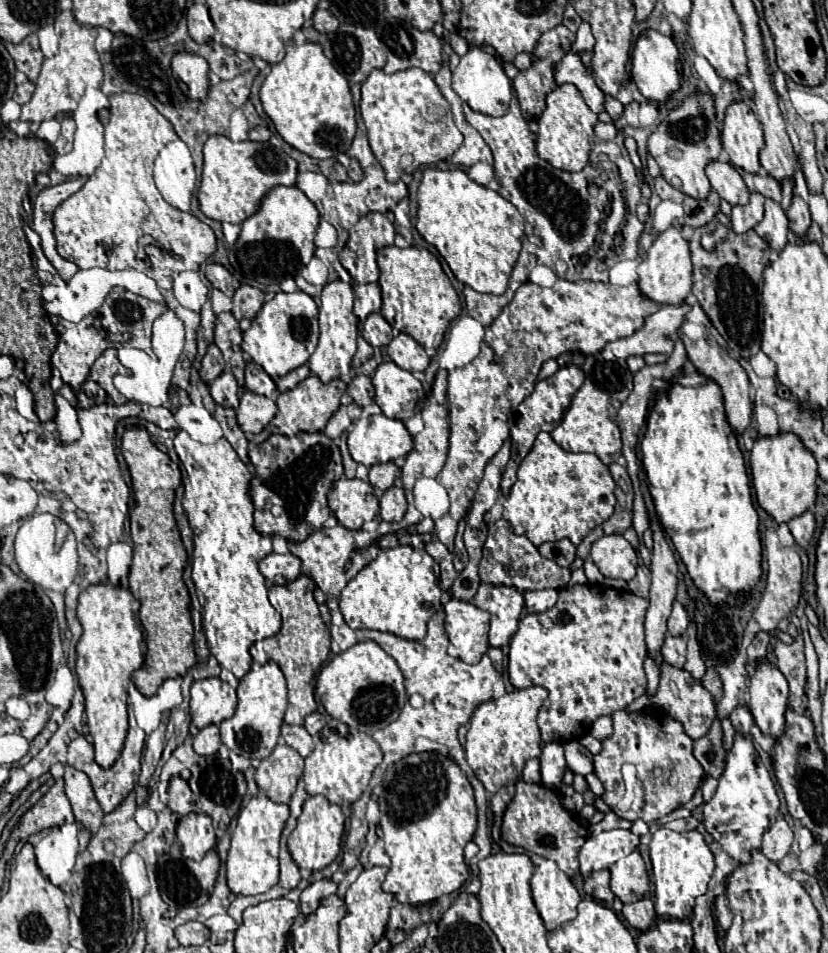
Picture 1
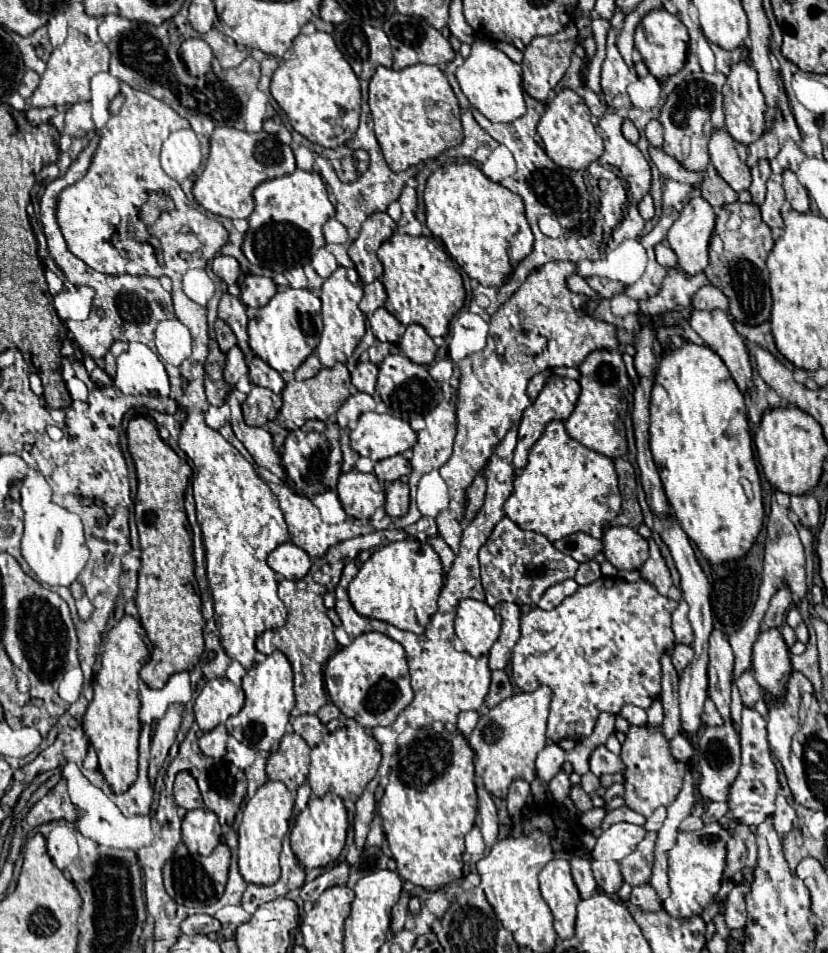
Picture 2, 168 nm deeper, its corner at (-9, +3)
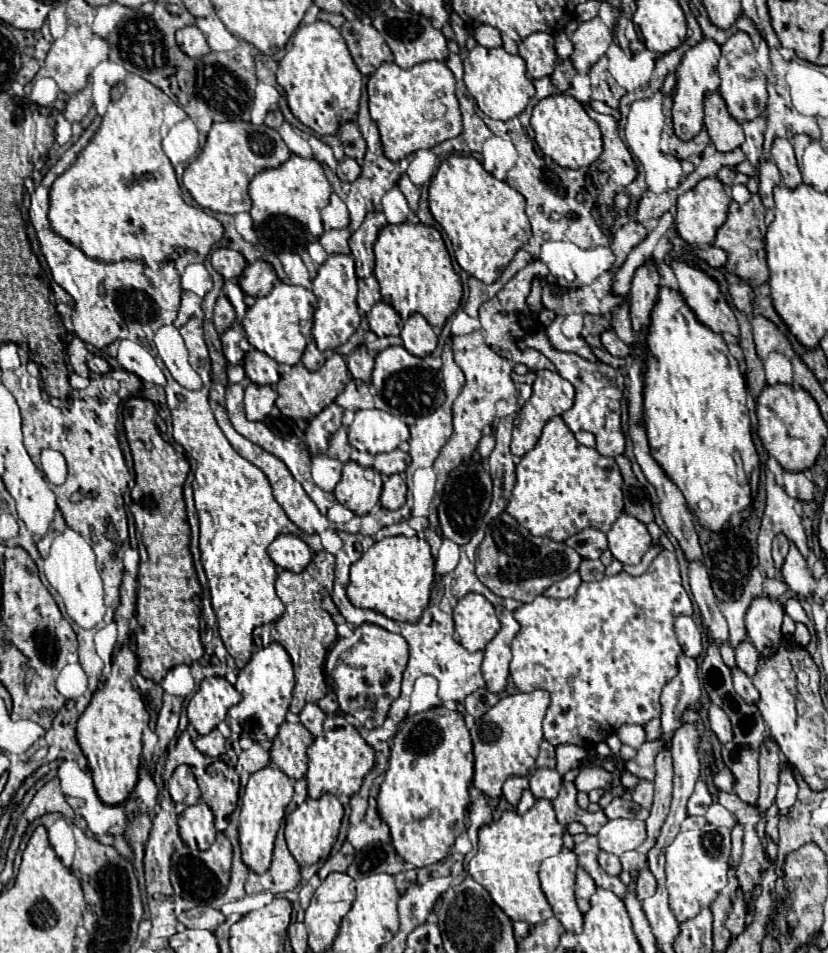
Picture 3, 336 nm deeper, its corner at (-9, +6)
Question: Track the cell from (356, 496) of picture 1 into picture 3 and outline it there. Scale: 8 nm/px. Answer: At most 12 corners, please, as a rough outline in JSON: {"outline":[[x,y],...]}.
{"outline":[[355,461],[343,465],[335,499],[365,515],[381,497],[381,473],[369,479]]}

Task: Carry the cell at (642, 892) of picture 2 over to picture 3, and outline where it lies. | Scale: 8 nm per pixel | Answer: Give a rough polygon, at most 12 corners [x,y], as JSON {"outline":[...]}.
{"outline":[[647,867],[639,871],[637,897],[651,897],[657,889],[653,873]]}

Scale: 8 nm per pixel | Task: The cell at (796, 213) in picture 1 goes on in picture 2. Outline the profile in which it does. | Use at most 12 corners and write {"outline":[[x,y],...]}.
{"outline":[[783,172],[791,210],[809,212],[807,190],[793,172]]}

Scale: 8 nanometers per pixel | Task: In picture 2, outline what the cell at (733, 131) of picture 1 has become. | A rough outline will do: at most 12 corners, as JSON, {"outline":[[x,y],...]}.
{"outline":[[751,64],[723,86],[725,130],[745,146],[765,132],[765,100]]}

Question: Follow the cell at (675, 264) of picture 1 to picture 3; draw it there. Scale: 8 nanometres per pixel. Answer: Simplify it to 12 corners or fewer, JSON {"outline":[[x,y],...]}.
{"outline":[[717,177],[677,201],[677,231],[711,245],[731,197]]}

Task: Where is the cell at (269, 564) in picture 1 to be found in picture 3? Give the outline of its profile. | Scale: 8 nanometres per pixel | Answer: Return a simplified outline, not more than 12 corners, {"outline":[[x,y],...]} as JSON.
{"outline":[[279,535],[267,551],[277,567],[301,573],[313,557],[297,535]]}

